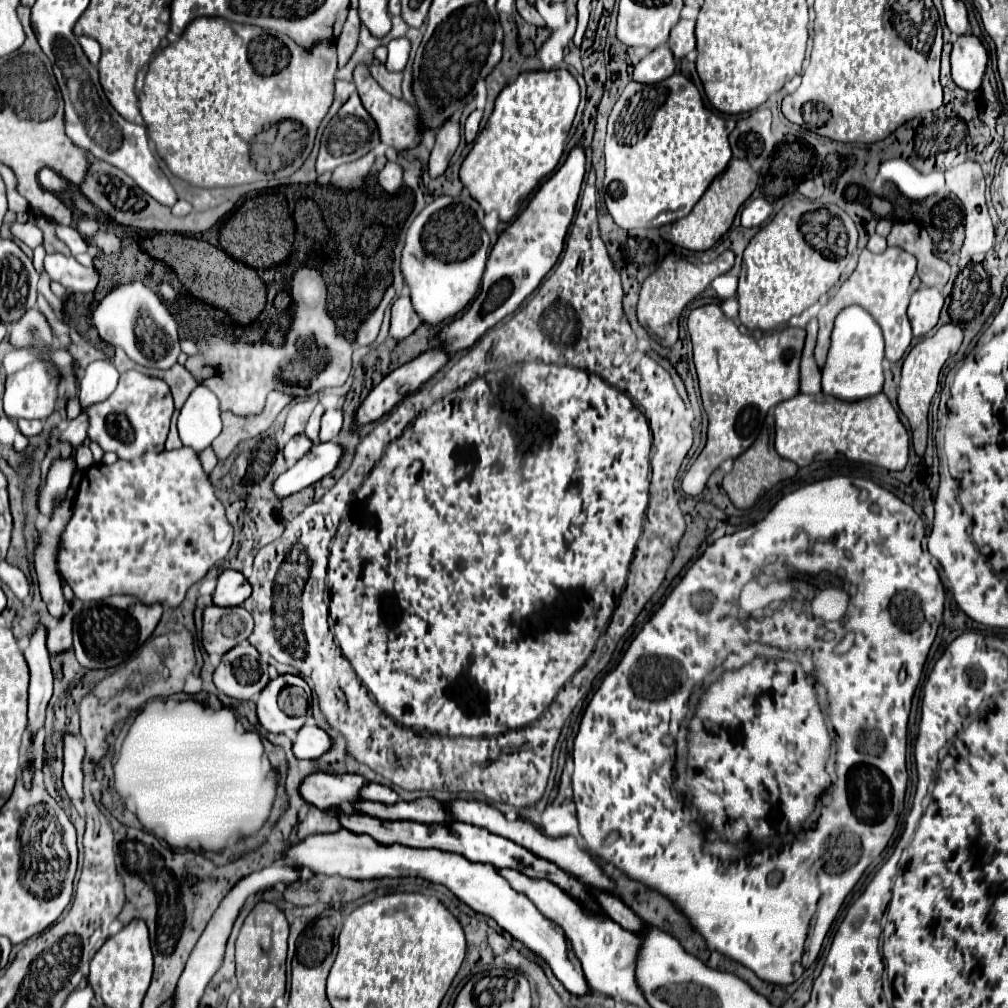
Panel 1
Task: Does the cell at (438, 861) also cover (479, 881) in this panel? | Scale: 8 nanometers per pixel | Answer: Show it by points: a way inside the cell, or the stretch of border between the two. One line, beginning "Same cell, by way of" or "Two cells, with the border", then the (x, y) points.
Same cell, by way of (459, 873)

